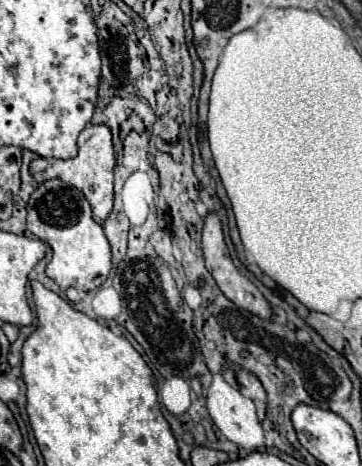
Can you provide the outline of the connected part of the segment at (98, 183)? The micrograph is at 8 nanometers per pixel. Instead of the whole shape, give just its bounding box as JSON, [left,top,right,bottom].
[30,125,116,225]

